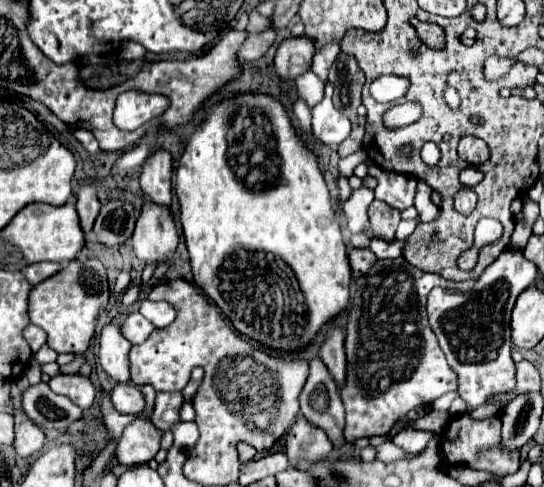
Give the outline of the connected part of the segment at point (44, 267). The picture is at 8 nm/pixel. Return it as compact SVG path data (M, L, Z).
M40 262L40 264L30 264L26 266L22 272L24 276L28 278L30 284L40 284L44 282L46 278L54 276L56 272L60 272L64 266L62 264L56 264L56 262Z

